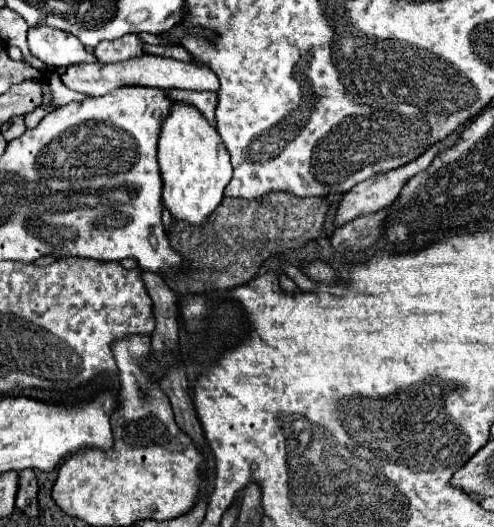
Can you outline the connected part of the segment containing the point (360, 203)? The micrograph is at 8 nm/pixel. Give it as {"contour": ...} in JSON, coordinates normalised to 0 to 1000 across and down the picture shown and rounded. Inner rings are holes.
{"contour":[[[933,239],[925,250],[917,250],[917,258],[909,258],[909,266],[901,266],[901,273],[885,273],[885,281],[868,281],[868,288],[860,288],[860,296],[848,296],[844,304],[836,304],[836,311],[820,311],[816,319],[804,319],[804,323],[796,323],[796,326],[783,326],[783,330],[771,330],[771,334],[755,334],[755,338],[747,338],[747,342],[739,342],[739,345],[727,345],[719,357],[711,357],[706,368],[694,368],[694,376],[686,380],[686,391],[682,391],[686,398],[682,398],[682,406],[678,406],[674,425],[678,425],[682,433],[690,433],[690,429],[706,425],[711,417],[719,417],[719,414],[727,414],[727,410],[739,410],[739,406],[775,398],[779,391],[791,391],[796,380],[808,372],[812,353],[816,353],[836,330],[856,326],[856,323],[872,311],[877,296],[881,296],[889,285],[897,285],[901,277],[909,277],[909,273],[917,273],[917,269],[925,266],[925,258],[929,258],[933,247],[937,247],[937,239]]]}

